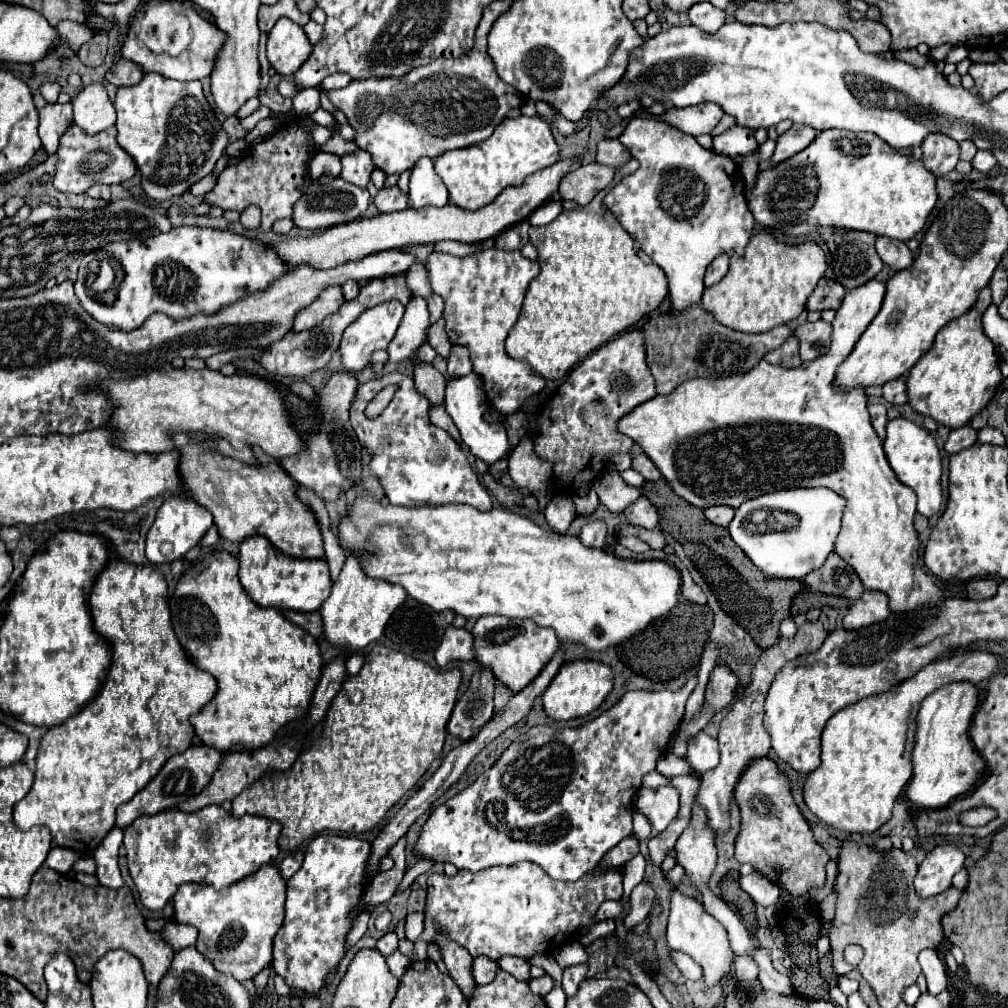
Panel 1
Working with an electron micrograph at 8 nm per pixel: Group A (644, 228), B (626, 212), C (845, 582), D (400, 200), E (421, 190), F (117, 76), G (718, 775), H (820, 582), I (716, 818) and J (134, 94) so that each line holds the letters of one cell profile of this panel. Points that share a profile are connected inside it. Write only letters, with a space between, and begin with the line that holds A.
A B
C H
D
E
F
G I
J

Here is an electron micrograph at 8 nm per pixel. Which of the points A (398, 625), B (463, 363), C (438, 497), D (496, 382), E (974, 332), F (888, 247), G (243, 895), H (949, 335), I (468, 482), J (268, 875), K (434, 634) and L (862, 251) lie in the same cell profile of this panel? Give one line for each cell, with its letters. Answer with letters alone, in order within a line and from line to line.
A K
B
C I
D
E H
F
G J
L

